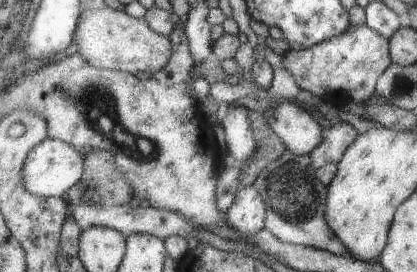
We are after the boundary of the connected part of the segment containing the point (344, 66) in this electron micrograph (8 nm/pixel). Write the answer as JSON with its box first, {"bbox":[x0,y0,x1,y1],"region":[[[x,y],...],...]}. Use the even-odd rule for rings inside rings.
{"bbox":[283,23,392,107],"region":[[[365,23],[361,25],[351,25],[351,28],[345,32],[316,44],[315,46],[300,51],[289,50],[284,54],[283,66],[295,76],[297,84],[305,90],[321,96],[323,99],[338,103],[340,107],[349,101],[365,103],[374,95],[379,77],[389,66],[392,58],[390,55],[390,39]]]}

